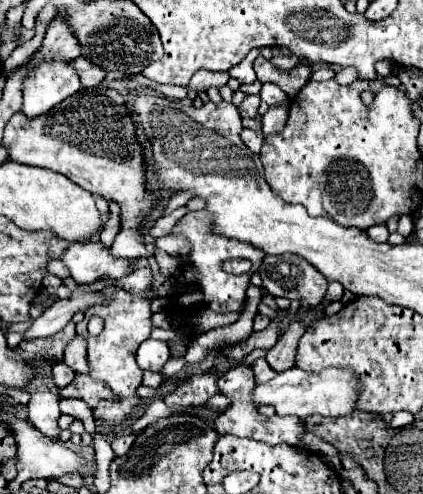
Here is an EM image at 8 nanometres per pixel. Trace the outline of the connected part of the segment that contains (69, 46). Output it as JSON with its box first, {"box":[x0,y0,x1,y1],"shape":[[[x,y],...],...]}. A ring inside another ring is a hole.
{"box":[35,19,81,59],"shape":[[[57,19],[51,23],[51,27],[47,29],[47,35],[41,43],[41,51],[35,57],[41,55],[53,55],[53,53],[63,53],[65,59],[77,59],[81,55],[81,45],[77,41],[77,37],[73,35],[73,29],[69,27],[67,21]]]}

